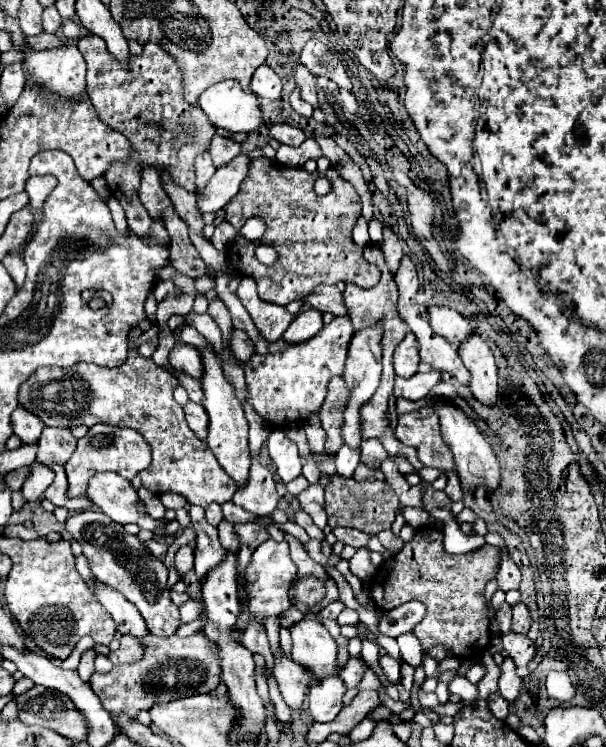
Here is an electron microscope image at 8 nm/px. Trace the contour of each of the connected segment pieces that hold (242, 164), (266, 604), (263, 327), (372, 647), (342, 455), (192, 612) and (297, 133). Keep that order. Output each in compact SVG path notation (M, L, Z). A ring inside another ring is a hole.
M240 154L240 156L236 156L236 160L228 162L226 166L216 168L210 184L202 192L204 196L198 200L200 212L204 212L204 214L218 212L220 208L224 208L236 196L240 182L248 174L248 166L250 166L250 158Z
M268 538L266 542L262 542L254 550L252 560L250 560L248 568L242 574L242 578L244 578L244 586L242 588L246 592L246 600L240 598L242 610L238 614L236 628L238 630L246 630L250 620L256 620L256 622L264 624L268 618L280 616L284 610L292 608L292 600L290 600L288 592L296 582L296 574L298 574L298 570L296 570L296 564L290 558L290 550L288 550L288 542L286 540L274 542L272 538Z
M242 276L242 282L240 282L236 294L242 300L244 308L248 310L248 314L252 316L262 338L266 338L268 342L282 338L284 330L294 320L294 314L290 314L284 306L260 300L260 296L256 292L256 280L252 276Z
M364 642L364 646L362 646L362 652L360 652L360 656L368 662L368 666L370 666L370 670L380 678L380 682L382 682L382 686L386 688L386 686L390 686L390 680L386 678L386 674L384 674L384 670L380 668L380 664L378 664L378 646L374 644L374 642Z
M344 444L344 446L336 452L336 460L334 460L334 464L336 464L336 474L342 476L342 478L352 478L358 462L360 462L360 452L356 452L356 450L352 450L352 448L348 448L348 446Z
M190 598L188 602L184 602L180 606L180 616L182 616L182 622L192 622L200 612L202 612L202 600L196 600L196 598Z
M274 124L270 128L270 136L276 138L280 144L288 144L288 146L300 146L306 140L306 134L290 124Z

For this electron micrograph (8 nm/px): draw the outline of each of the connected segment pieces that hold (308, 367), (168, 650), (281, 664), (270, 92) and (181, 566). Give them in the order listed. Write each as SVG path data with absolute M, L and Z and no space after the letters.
M336 316L322 328L320 334L304 340L302 344L290 344L282 354L254 354L252 360L244 364L250 390L248 402L272 426L278 424L284 428L294 422L302 424L310 412L322 406L328 382L334 376L342 376L352 336L352 320L348 320L348 316Z
M192 634L186 638L148 636L142 660L134 664L114 666L108 674L92 674L90 684L102 700L102 706L112 714L126 714L136 718L138 710L150 710L156 702L170 702L192 694L210 694L220 686L220 648L208 640L206 634Z
M282 654L282 658L278 658L274 662L274 678L280 686L280 692L286 700L286 704L290 708L294 708L296 712L302 712L302 702L304 702L308 684L312 684L312 680L318 680L318 678L314 678L310 672L304 672L304 668L300 668L300 664L286 658L284 654Z
M262 64L254 76L252 76L252 82L250 82L250 90L260 96L260 98L266 98L266 100L276 100L280 96L280 90L282 90L282 84L280 84L280 78L278 74Z
M190 546L178 548L178 552L176 552L176 556L174 556L174 564L176 564L176 570L178 570L178 576L180 576L180 578L184 578L184 574L194 568L192 556L194 556L194 552L192 552Z

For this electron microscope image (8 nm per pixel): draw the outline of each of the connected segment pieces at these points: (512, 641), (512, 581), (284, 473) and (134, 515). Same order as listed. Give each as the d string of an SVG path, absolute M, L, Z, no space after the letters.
M514 632L500 636L500 638L502 638L502 644L504 644L504 652L516 662L516 666L528 666L528 662L536 654L534 642L528 636L514 634Z
M506 550L502 552L502 562L500 562L500 570L498 570L496 580L498 580L502 592L518 590L518 588L520 588L520 570L518 570L518 566L510 560L510 556L508 556Z
M270 434L268 452L276 464L276 472L284 482L294 480L302 474L302 464L298 456L298 446L286 434Z
M114 472L96 474L90 480L86 496L116 524L138 524L144 530L158 530L166 526L166 520L156 520L140 512L140 500L132 484Z

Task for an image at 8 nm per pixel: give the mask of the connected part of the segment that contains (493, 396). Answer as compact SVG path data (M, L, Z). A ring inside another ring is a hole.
M474 334L460 346L460 356L472 374L470 390L474 392L474 398L484 406L494 406L498 402L498 368L488 344Z

